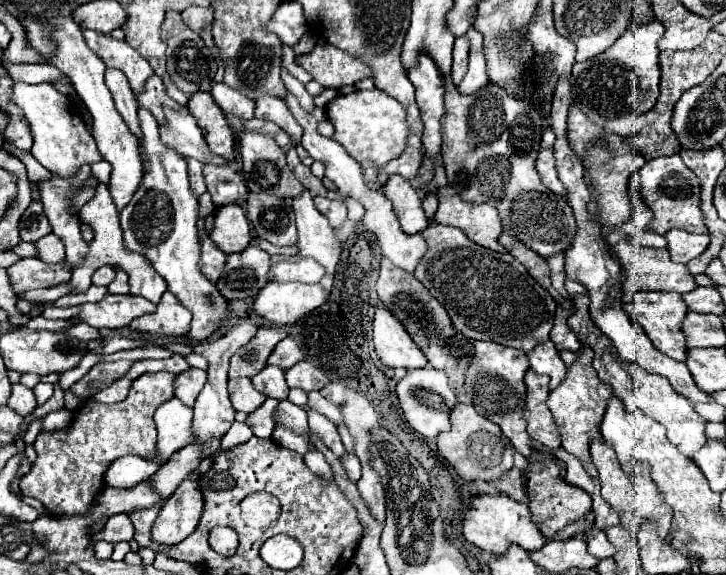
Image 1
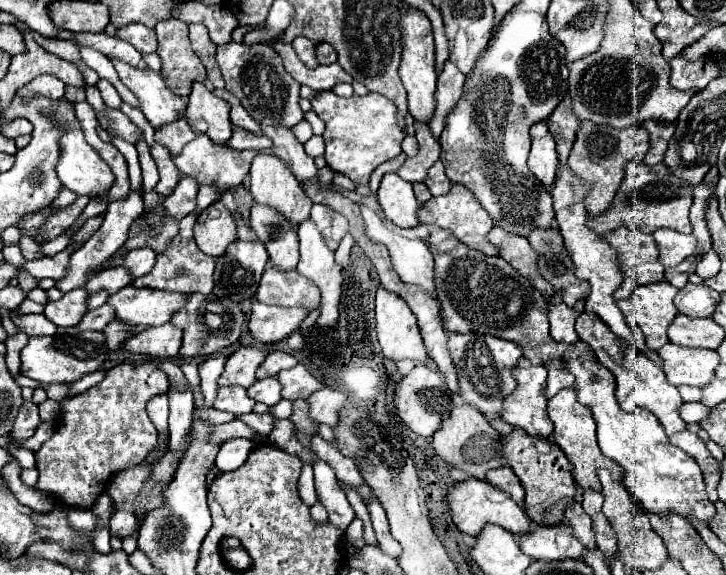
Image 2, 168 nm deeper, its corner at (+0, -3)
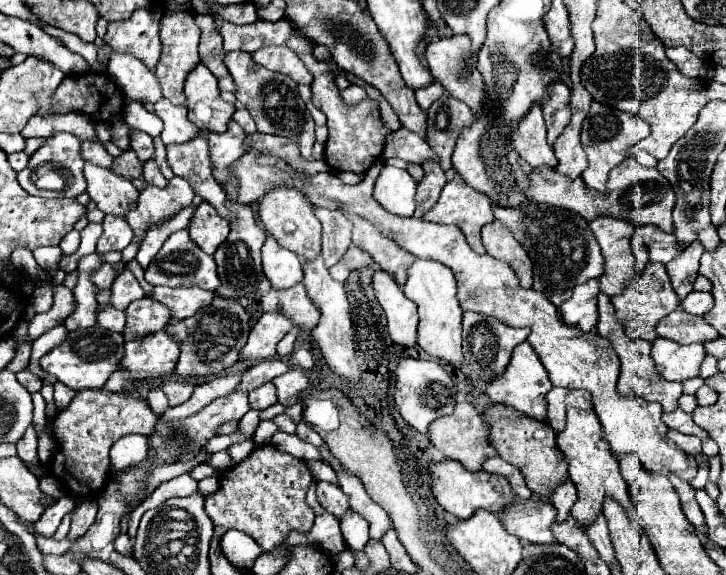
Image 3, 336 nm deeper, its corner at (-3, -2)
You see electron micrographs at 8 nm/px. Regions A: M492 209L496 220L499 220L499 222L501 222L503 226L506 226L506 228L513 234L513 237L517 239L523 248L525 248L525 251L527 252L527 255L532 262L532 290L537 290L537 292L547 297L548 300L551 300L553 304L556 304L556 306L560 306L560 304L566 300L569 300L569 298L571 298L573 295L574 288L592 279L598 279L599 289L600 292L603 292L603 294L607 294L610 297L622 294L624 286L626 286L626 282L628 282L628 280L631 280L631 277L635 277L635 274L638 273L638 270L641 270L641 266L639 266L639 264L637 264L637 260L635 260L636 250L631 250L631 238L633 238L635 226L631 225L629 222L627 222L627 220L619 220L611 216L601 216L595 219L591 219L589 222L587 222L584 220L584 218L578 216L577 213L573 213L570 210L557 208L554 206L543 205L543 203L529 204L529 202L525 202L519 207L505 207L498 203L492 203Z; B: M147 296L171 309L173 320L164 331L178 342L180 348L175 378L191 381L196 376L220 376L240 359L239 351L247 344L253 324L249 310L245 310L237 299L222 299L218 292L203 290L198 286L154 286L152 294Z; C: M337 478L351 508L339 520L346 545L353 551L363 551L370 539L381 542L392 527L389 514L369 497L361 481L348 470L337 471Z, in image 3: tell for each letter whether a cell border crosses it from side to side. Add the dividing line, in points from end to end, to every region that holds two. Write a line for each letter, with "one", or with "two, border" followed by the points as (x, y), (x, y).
A: two, border (588, 222), (588, 226), (603, 256), (603, 271), (597, 278)
B: two, border (219, 297), (210, 305), (200, 308), (193, 315), (184, 319), (173, 320)
C: two, border (350, 510), (352, 509), (367, 523), (370, 538)

